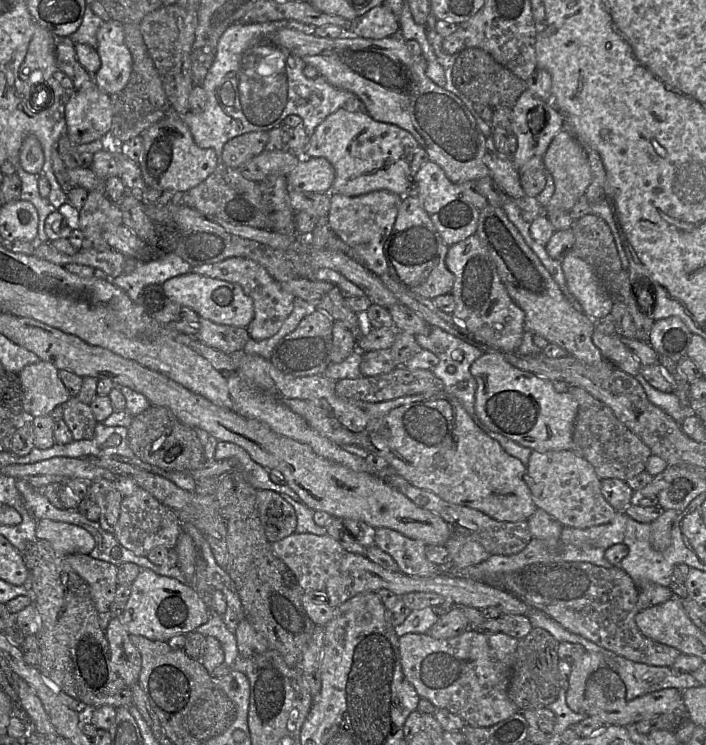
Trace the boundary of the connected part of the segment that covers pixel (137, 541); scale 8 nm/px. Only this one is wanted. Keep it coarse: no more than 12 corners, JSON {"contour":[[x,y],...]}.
{"contour":[[139,488],[123,498],[113,535],[146,557],[175,549],[176,511]]}

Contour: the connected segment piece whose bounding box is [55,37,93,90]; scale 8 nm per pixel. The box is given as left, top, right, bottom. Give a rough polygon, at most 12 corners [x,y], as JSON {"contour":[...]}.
{"contour":[[70,37],[57,38],[59,71],[75,90],[92,81],[80,64]]}

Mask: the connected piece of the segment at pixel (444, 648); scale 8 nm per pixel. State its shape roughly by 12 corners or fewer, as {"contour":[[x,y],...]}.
{"contour":[[399,637],[419,697],[472,727],[518,711],[519,639]]}

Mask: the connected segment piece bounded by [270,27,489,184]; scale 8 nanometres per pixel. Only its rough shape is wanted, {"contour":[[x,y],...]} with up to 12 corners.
{"contour":[[400,35],[270,40],[375,120],[451,182],[489,176],[486,136]]}

